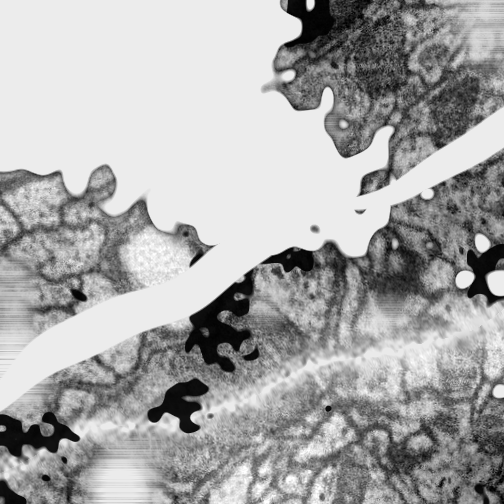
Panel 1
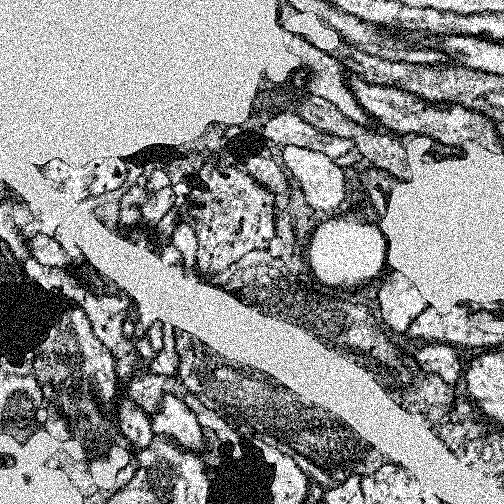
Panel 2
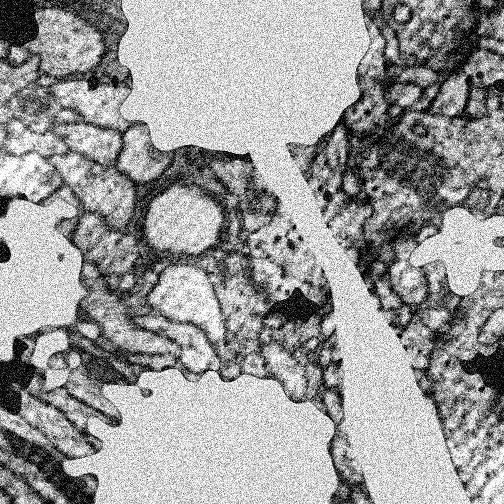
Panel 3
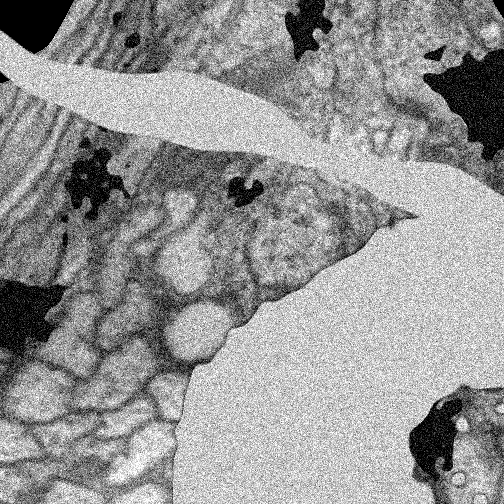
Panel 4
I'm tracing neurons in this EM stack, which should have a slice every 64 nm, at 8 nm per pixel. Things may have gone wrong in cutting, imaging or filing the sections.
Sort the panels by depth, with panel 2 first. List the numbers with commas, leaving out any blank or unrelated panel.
2, 1, 4, 3

